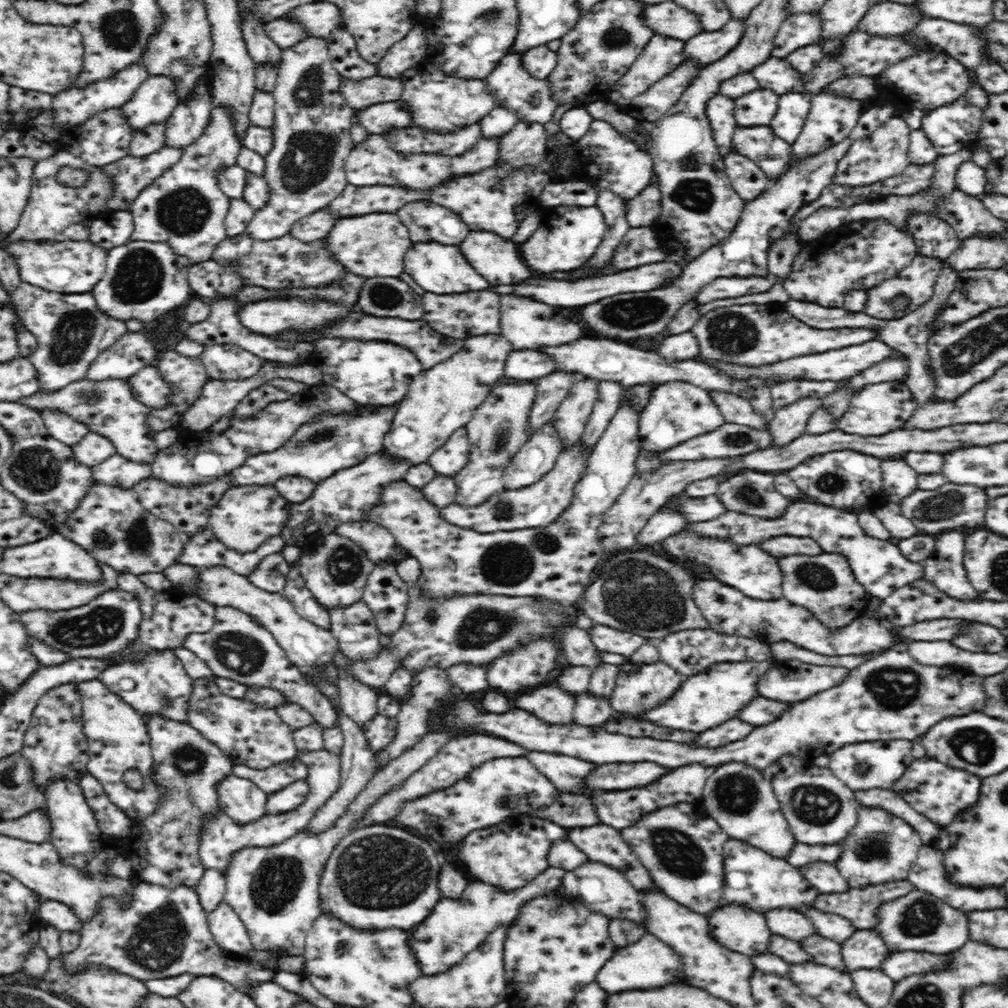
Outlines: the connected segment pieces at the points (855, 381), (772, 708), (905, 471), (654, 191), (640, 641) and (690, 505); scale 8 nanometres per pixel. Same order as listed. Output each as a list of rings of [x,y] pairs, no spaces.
[[[886,358],[870,368],[866,368],[857,376],[850,378],[851,394],[854,395],[864,386],[891,382],[894,380],[904,381],[908,376],[909,363],[901,358]]]
[[[756,695],[754,700],[748,701],[743,708],[740,708],[739,712],[736,713],[736,719],[751,724],[753,727],[758,727],[774,721],[790,704],[792,703],[764,699],[762,695]]]
[[[902,458],[881,459],[883,485],[889,502],[901,500],[917,489],[918,473]]]
[[[655,176],[654,180],[639,192],[638,196],[634,196],[628,200],[628,221],[631,226],[643,227],[651,226],[661,216],[661,189],[658,176]]]
[[[608,625],[592,626],[588,630],[591,643],[595,645],[598,652],[610,652],[620,654],[628,658],[643,646],[647,639],[633,632],[620,632],[617,628],[609,628]]]
[[[682,495],[677,504],[677,510],[683,517],[694,524],[695,522],[706,522],[724,515],[728,508],[722,503],[718,496],[710,495],[704,498],[690,498]]]

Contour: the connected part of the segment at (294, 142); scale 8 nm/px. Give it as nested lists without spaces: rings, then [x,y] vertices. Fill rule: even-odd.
[[[310,35],[304,40],[298,42],[294,46],[283,48],[281,52],[280,64],[277,67],[277,83],[273,90],[273,96],[275,99],[275,110],[274,110],[274,123],[271,126],[271,132],[273,135],[273,144],[271,146],[270,153],[264,156],[265,168],[263,178],[267,181],[267,185],[270,187],[270,192],[267,196],[267,202],[262,208],[255,211],[252,220],[247,224],[245,234],[254,240],[275,240],[279,237],[290,234],[290,229],[294,226],[294,223],[317,210],[325,208],[328,204],[332,203],[338,195],[348,186],[348,179],[346,179],[345,164],[347,156],[350,156],[350,152],[355,148],[353,138],[350,135],[351,127],[354,124],[354,118],[356,112],[353,106],[350,106],[349,102],[342,97],[340,91],[341,76],[338,71],[334,68],[333,60],[329,57],[329,50],[325,39],[321,39]]]

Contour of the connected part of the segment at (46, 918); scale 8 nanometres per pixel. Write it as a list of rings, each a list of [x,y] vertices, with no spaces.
[[[40,900],[40,908],[36,912],[41,925],[53,926],[60,932],[78,932],[82,928],[82,921],[73,913],[73,910],[56,900]]]

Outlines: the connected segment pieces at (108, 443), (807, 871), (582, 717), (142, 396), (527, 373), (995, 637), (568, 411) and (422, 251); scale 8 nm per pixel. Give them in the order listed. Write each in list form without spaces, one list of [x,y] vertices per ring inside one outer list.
[[[90,431],[71,446],[75,459],[84,466],[93,467],[116,454],[115,446],[109,438]]]
[[[826,861],[810,863],[804,868],[799,867],[799,870],[814,888],[820,890],[820,893],[836,894],[836,892],[848,890],[848,884],[846,880],[842,880],[838,868],[832,864],[826,864]]]
[[[582,692],[577,695],[577,704],[574,709],[574,721],[578,725],[594,727],[604,725],[614,718],[616,711],[611,707],[609,698],[592,696],[591,693]]]
[[[156,366],[141,368],[127,380],[131,393],[138,402],[154,409],[161,409],[171,403],[169,398],[173,395],[172,387],[164,381],[164,376],[159,376]]]
[[[513,350],[505,360],[505,377],[508,380],[536,382],[556,371],[554,362],[540,351]]]
[[[976,624],[966,632],[966,636],[952,640],[952,644],[970,652],[1000,652],[1002,648],[1006,648],[1006,638],[998,628]]]
[[[588,378],[576,381],[569,395],[553,414],[551,424],[564,449],[580,440],[599,395],[598,384],[595,379]]]
[[[433,241],[413,243],[404,255],[403,270],[426,292],[434,294],[460,294],[470,290],[486,290],[488,282],[466,262],[460,248],[446,246]]]

